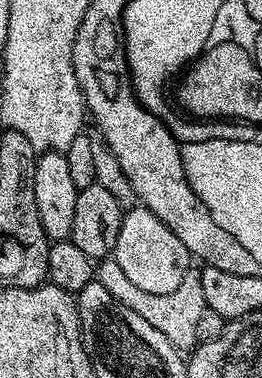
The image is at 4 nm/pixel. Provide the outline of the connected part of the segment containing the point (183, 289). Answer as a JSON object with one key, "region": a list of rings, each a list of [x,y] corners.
{"region":[[[105,258],[99,261],[96,270],[96,280],[103,291],[110,293],[122,306],[130,306],[134,314],[139,314],[154,326],[154,330],[162,330],[166,338],[174,347],[181,350],[191,350],[196,347],[198,341],[195,330],[197,329],[198,318],[201,317],[204,308],[206,308],[206,298],[202,294],[202,282],[195,271],[189,270],[182,278],[181,284],[170,290],[170,294],[149,294],[147,290],[142,290],[126,278],[122,271],[122,266],[118,266],[115,258]]]}

